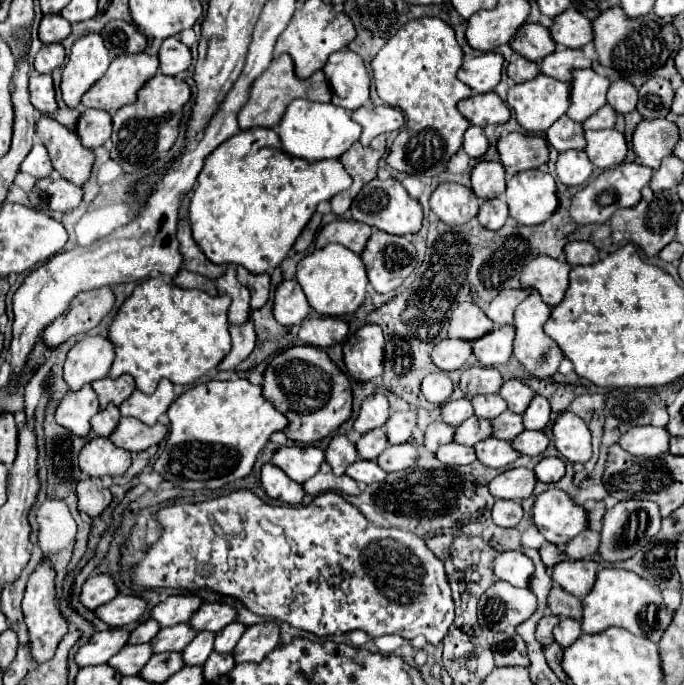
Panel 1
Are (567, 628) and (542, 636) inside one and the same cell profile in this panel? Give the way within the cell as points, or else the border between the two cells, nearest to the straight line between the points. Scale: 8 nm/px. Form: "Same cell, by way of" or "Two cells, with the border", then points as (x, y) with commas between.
Two cells, with the border (555, 641), (553, 631), (554, 628), (558, 625), (559, 617)

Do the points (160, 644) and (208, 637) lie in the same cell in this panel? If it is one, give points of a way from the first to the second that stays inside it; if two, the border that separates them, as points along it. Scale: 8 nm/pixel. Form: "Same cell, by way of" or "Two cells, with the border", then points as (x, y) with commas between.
Two cells, with the border (181, 653), (182, 650), (184, 650), (184, 648), (188, 647), (188, 644), (192, 643), (192, 640), (195, 639), (197, 633)

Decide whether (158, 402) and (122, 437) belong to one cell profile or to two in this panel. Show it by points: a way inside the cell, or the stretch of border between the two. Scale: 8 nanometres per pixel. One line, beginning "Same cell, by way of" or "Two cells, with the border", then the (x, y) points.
Two cells, with the border (121, 417), (133, 417), (133, 419), (138, 419), (141, 423), (149, 424), (150, 426), (153, 426), (158, 421)

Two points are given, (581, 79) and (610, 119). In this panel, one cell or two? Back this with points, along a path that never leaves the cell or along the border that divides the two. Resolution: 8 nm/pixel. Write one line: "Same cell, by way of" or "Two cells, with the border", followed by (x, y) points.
Two cells, with the border (582, 123), (584, 123), (590, 116), (592, 116), (592, 114), (595, 114), (600, 108), (603, 108), (607, 103)

